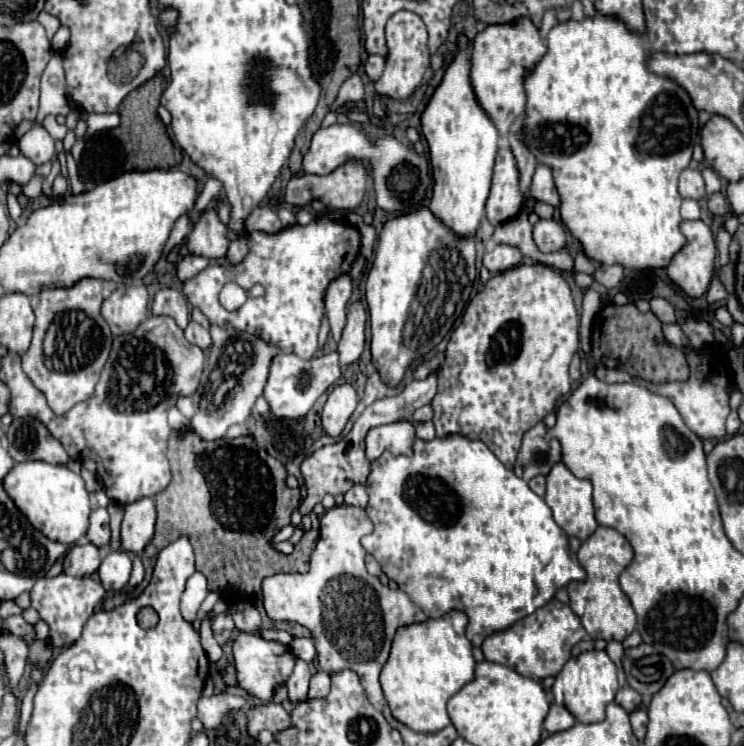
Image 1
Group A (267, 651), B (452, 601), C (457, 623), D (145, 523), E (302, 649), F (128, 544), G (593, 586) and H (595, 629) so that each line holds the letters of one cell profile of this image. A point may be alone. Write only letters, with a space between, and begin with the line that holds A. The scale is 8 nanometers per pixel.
A
B
C
D F
E
G H

